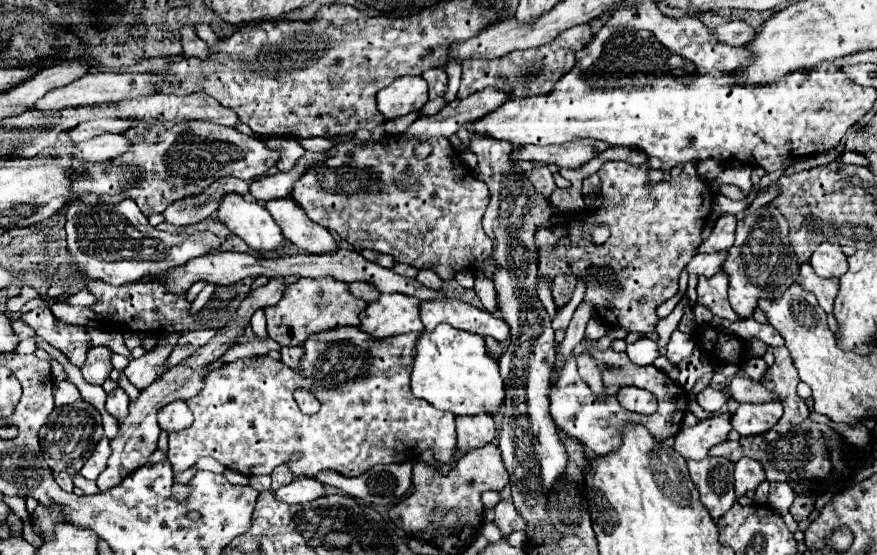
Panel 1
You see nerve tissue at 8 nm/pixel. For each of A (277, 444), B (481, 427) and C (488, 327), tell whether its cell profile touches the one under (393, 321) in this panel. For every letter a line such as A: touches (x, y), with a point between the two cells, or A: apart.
A: touches (387, 336)
B: apart
C: touches (420, 317)

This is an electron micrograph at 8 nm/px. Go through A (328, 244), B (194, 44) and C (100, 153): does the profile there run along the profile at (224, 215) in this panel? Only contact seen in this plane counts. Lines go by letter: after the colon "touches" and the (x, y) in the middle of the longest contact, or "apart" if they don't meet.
A: touches (274, 221)
B: apart
C: apart

